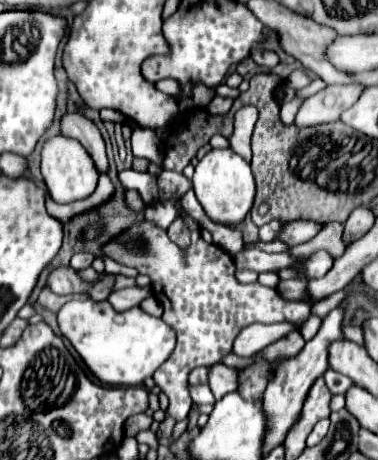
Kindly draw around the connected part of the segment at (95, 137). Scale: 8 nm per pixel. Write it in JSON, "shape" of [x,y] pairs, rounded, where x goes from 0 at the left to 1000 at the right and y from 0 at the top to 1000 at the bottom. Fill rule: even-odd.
{"shape":[[[175,246],[159,263],[159,289],[169,298],[190,298],[222,315],[222,324],[238,333],[238,341],[254,350],[259,372],[286,367],[286,346],[280,346],[280,324],[275,324],[275,302],[259,285],[259,276],[228,259],[212,246]]]}

